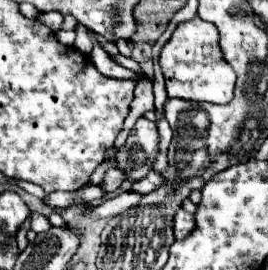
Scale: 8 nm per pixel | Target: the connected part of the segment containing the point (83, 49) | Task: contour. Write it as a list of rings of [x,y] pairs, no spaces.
[[[76,25],[76,43],[74,43],[74,47],[84,55],[88,55],[92,51],[92,39],[90,39],[88,29],[84,25]]]

